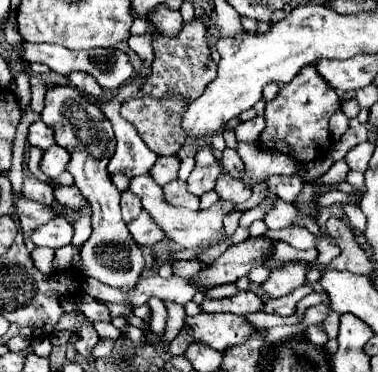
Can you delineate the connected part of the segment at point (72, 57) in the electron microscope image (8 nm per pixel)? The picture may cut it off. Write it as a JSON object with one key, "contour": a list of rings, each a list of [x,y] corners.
{"contour":[[[22,41],[22,53],[20,57],[26,63],[44,63],[48,65],[52,71],[60,73],[60,75],[68,75],[68,71],[84,71],[94,75],[94,79],[100,83],[100,87],[104,89],[118,89],[124,83],[128,83],[134,75],[132,65],[128,63],[128,57],[118,51],[118,49],[88,49],[88,51],[70,51],[64,49],[60,45],[48,45],[48,43],[26,43]]]}

